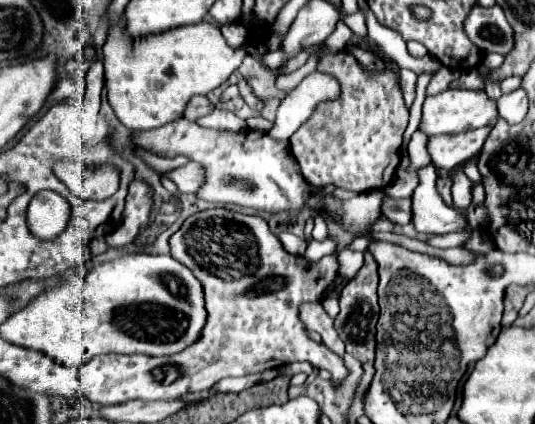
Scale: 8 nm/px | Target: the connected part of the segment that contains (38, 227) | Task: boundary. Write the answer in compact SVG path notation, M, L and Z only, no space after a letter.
M43 190L35 194L35 198L29 204L27 210L29 230L41 240L51 240L59 236L59 232L63 232L63 228L67 226L67 220L71 216L69 210L71 206L67 204L67 200L63 200L63 196Z

